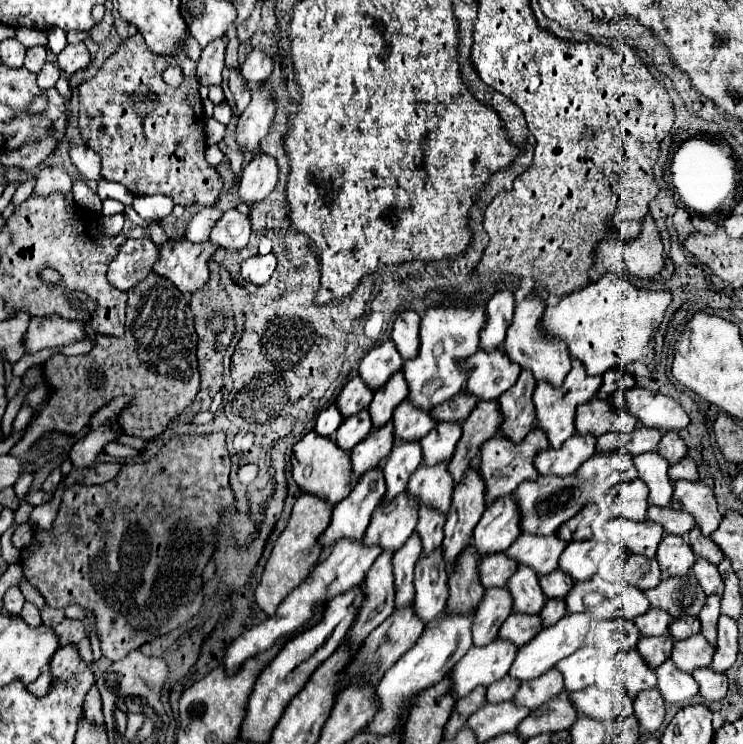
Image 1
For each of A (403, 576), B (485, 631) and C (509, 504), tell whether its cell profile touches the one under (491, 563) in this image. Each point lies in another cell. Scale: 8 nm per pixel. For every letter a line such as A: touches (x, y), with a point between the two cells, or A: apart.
A: apart
B: touches (495, 586)
C: touches (492, 553)

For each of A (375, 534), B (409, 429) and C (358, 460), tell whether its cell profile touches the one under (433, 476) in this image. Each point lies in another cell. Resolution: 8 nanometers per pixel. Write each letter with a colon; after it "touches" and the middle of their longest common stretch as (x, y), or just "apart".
A: touches (413, 497)
B: apart
C: apart

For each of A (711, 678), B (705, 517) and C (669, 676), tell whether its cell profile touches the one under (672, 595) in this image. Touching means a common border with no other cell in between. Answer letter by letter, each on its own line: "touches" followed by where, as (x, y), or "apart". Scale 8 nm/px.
A: apart
B: apart
C: apart

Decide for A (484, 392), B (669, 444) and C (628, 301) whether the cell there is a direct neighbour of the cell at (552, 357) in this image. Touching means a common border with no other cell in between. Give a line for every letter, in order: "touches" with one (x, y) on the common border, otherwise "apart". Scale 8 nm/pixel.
A: touches (510, 357)
B: apart
C: touches (552, 337)

